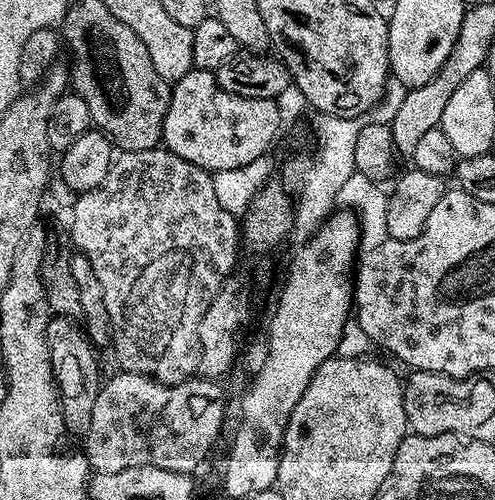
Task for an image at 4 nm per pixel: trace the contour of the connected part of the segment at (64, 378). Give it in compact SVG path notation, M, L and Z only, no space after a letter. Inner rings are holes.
M52 316L47 328L47 338L51 348L53 375L55 376L55 385L59 388L59 402L63 408L67 433L86 435L89 431L89 422L93 420L93 407L97 403L101 384L99 361L95 358L97 350L87 340L86 332L69 317Z

